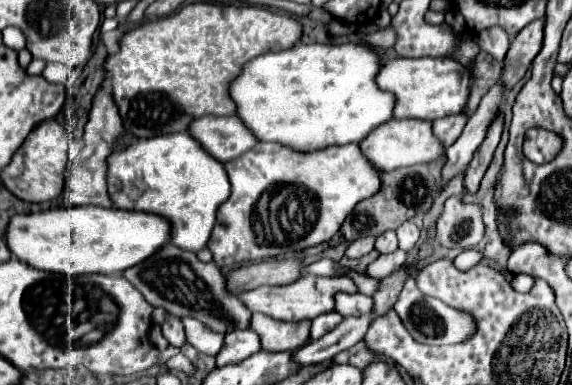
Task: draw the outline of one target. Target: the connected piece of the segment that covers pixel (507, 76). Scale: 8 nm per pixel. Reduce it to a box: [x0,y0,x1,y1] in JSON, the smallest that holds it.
[502,20,544,90]

